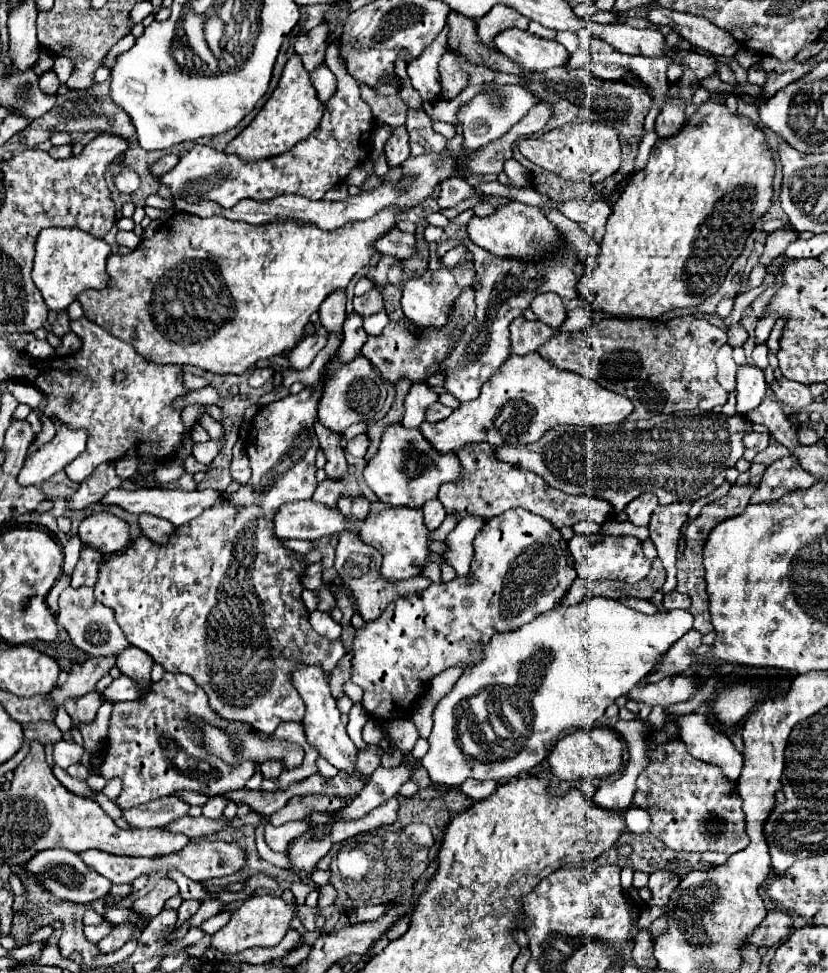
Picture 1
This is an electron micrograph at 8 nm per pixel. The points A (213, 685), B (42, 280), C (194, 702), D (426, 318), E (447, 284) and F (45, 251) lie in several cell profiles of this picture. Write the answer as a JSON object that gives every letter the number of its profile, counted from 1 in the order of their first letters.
{"A":1,"B":2,"C":3,"D":4,"E":4,"F":2}

